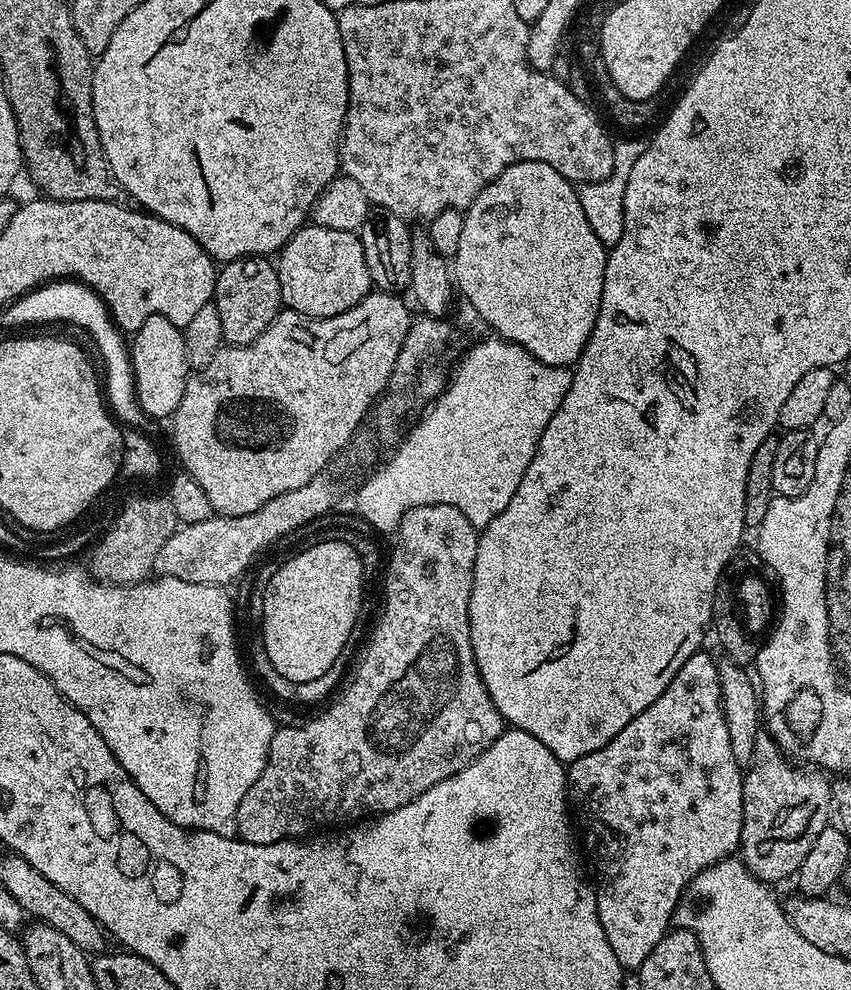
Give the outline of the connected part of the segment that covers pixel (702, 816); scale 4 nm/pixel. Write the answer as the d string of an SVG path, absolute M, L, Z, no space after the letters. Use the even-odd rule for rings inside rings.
M707 651L695 652L674 674L670 686L662 690L662 694L642 714L638 714L633 720L619 732L606 746L586 754L582 758L571 761L566 768L566 800L574 813L574 820L580 823L584 831L584 844L596 863L596 909L598 918L602 922L602 930L606 934L606 942L610 942L610 950L614 950L614 958L618 958L621 969L639 970L642 962L646 962L650 950L662 942L662 938L670 931L668 924L672 915L676 912L676 903L680 896L685 895L686 889L692 880L704 868L710 868L720 860L731 857L739 849L740 835L742 834L742 786L744 777L741 765L736 763L734 754L730 750L730 732L726 730L726 718L720 705L720 683L718 682L718 666L707 656Z

